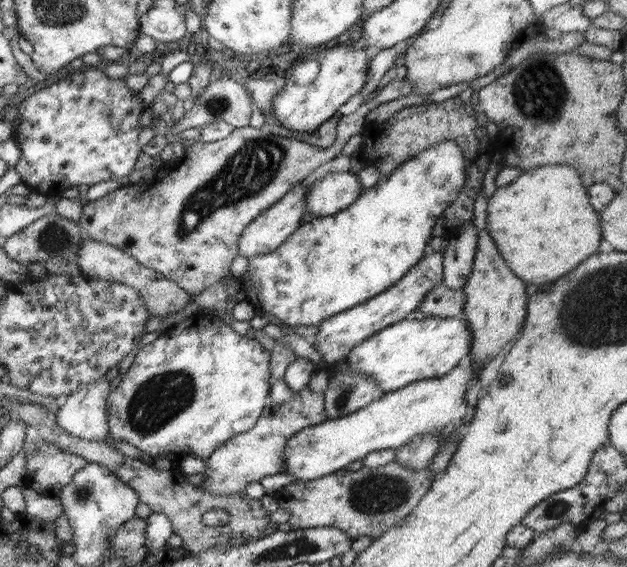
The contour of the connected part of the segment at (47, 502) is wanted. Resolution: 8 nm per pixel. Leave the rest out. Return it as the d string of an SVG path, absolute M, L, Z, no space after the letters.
M22 486L21 489L27 506L23 513L25 519L55 521L63 513L63 506L58 497L44 496L28 486Z

